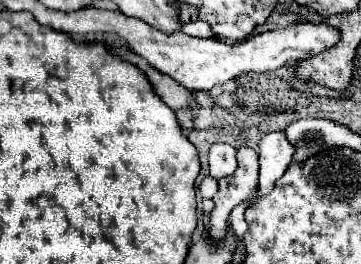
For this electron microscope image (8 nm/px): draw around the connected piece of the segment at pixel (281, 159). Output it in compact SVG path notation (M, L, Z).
M270 132L259 142L260 148L260 194L268 194L274 182L286 172L294 150L286 142L282 132Z

